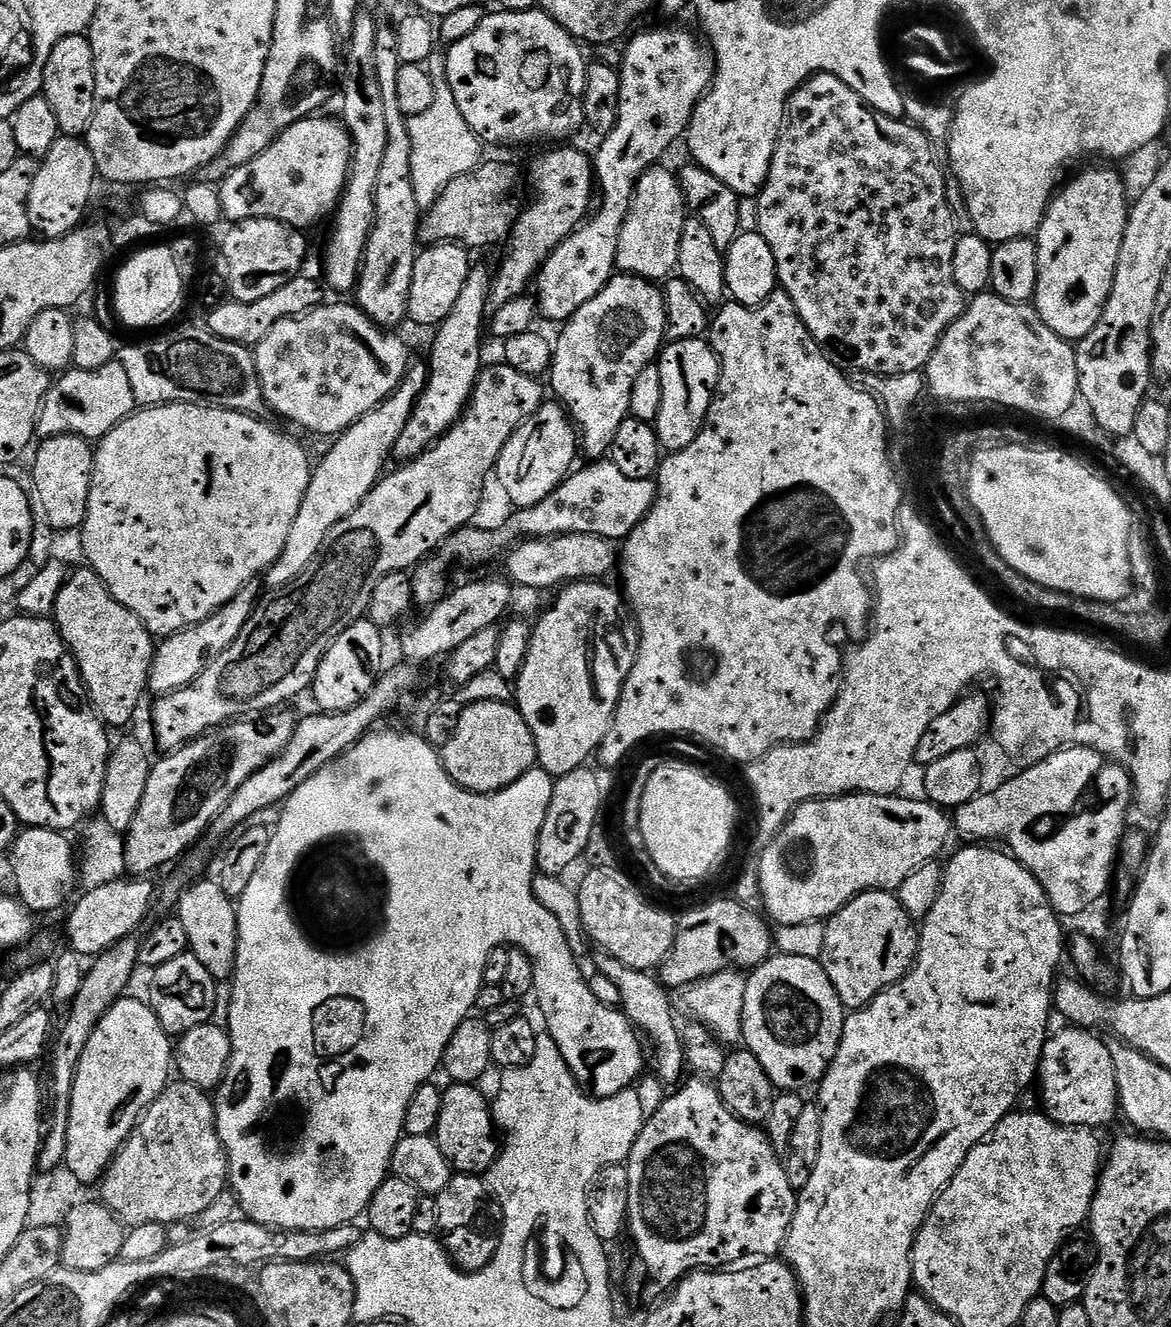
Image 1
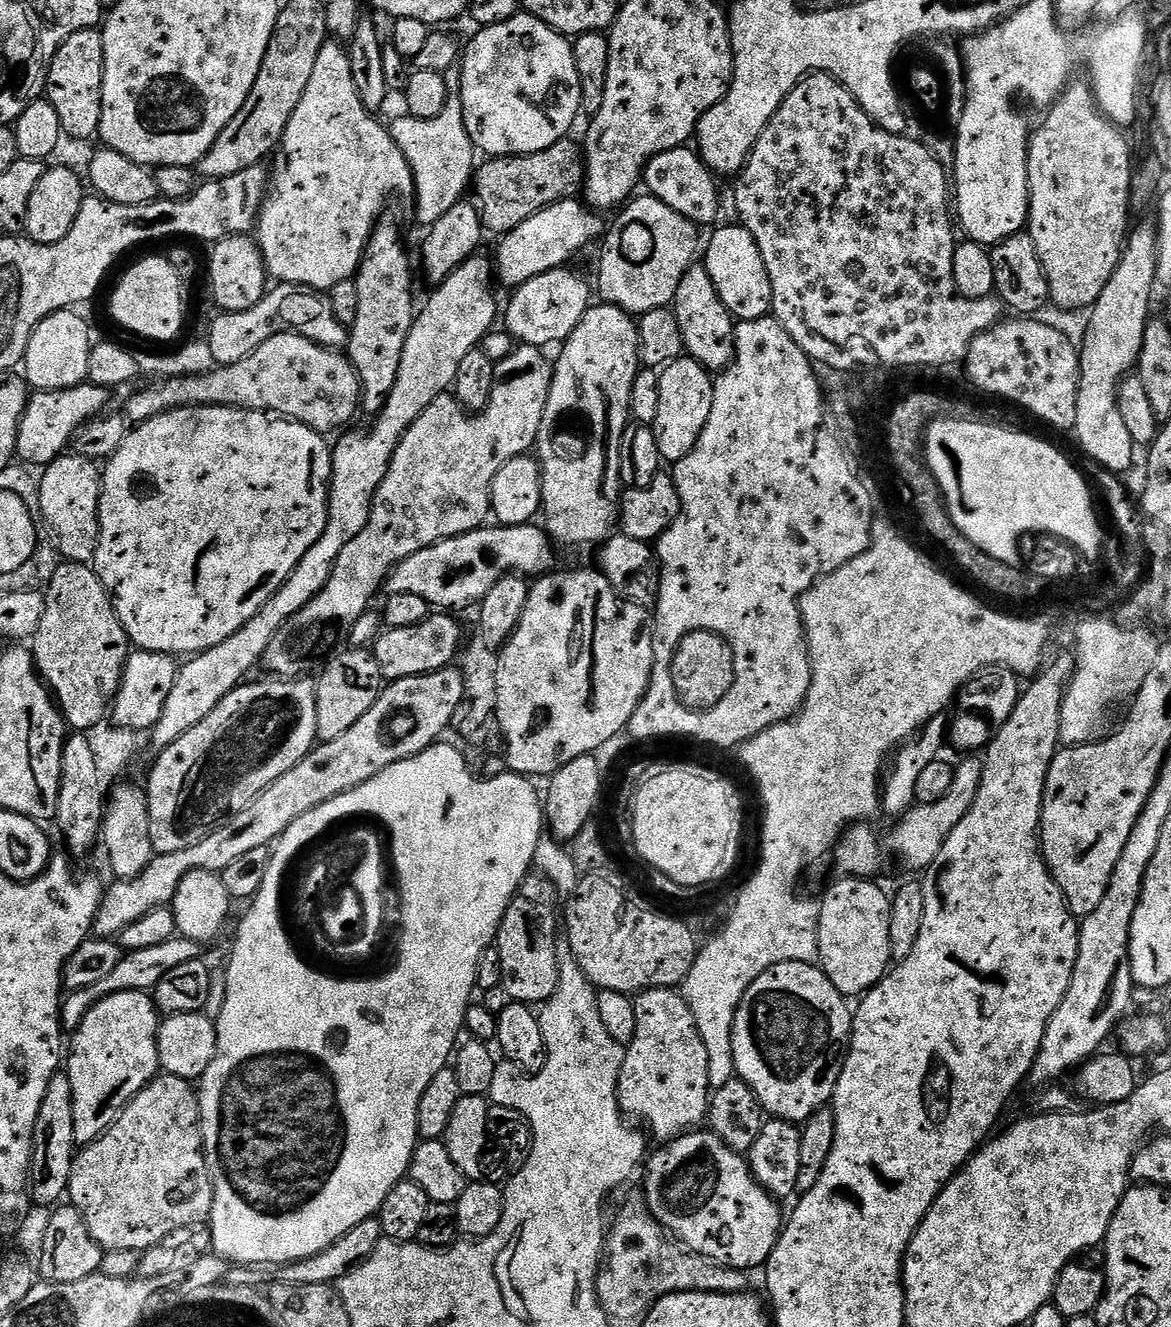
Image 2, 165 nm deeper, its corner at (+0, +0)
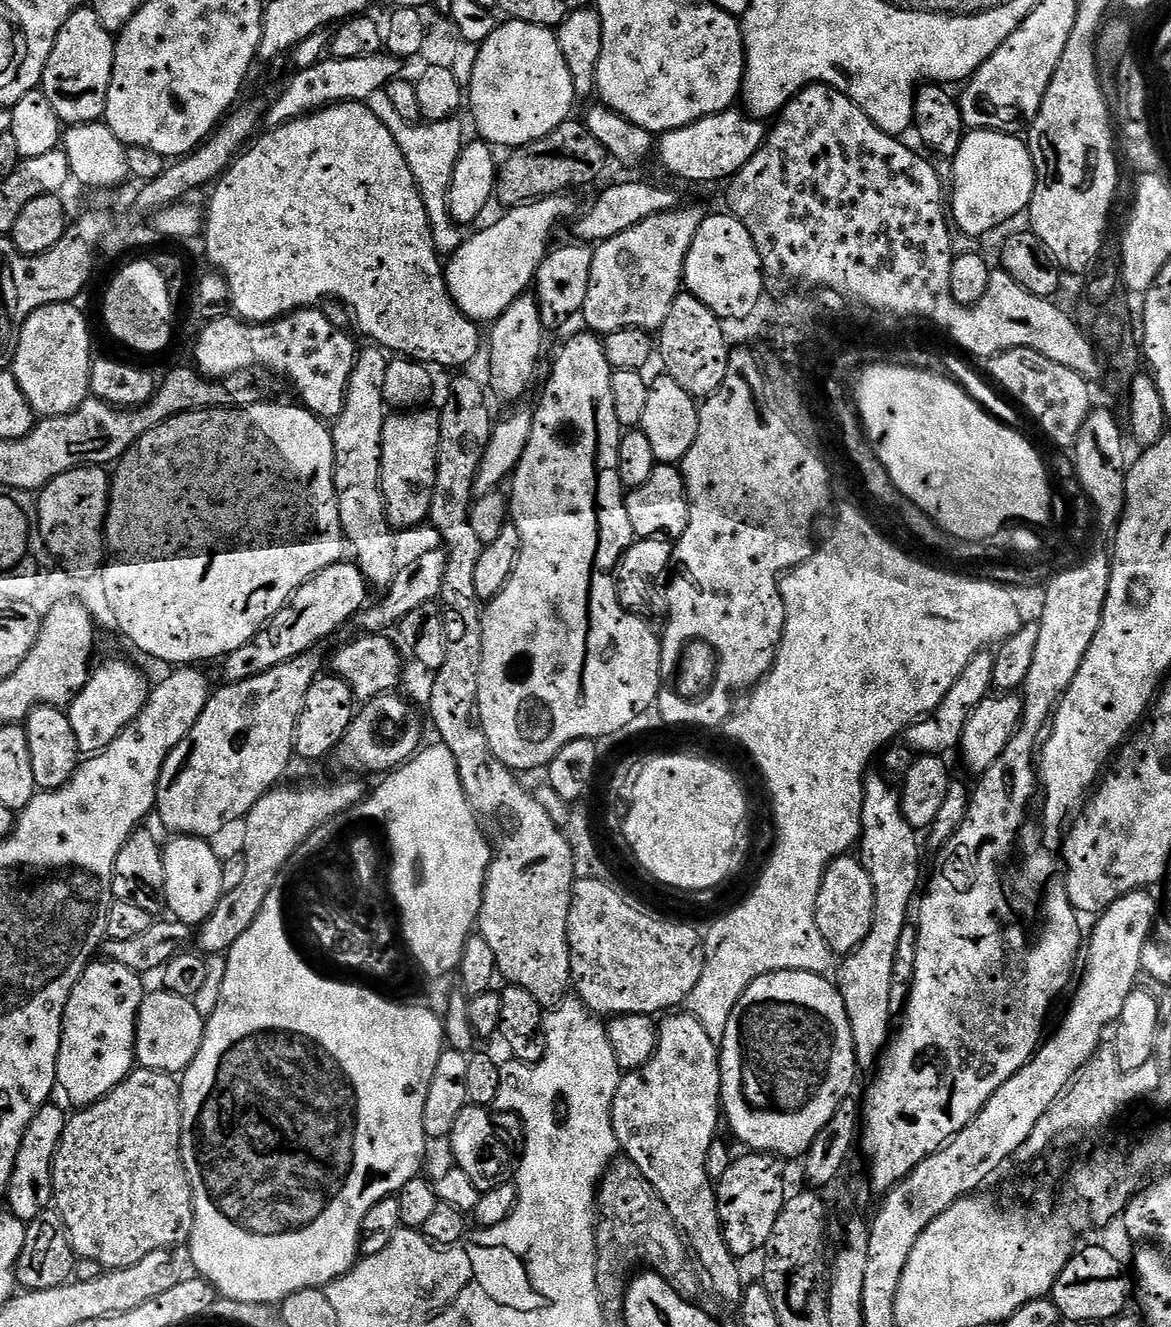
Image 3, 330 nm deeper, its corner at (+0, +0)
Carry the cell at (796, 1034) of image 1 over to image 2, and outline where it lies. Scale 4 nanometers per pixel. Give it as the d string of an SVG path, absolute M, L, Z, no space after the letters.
M782 962L770 966L746 990L732 1023L732 1053L736 1076L754 1090L761 1109L769 1117L803 1125L831 1101L844 1069L848 1041L852 1038L853 1009L816 964Z

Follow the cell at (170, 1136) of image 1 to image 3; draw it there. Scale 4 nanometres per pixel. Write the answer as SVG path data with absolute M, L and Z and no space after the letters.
M137 1067L125 1080L110 1094L103 1096L96 1104L89 1108L81 1108L68 1116L68 1124L62 1134L62 1142L56 1151L56 1157L52 1163L52 1199L55 1211L59 1212L64 1228L68 1231L68 1237L72 1248L79 1259L93 1259L105 1270L113 1268L129 1268L146 1254L154 1254L154 1250L184 1246L191 1241L192 1227L196 1221L194 1210L194 1198L190 1178L184 1169L182 1154L180 1153L180 1139L182 1138L182 1106L180 1105L180 1080L175 1075L166 1072L155 1072L153 1068Z

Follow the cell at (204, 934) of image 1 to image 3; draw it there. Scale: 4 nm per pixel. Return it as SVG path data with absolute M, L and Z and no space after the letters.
M181 836L172 838L169 844L163 845L164 869L166 870L166 890L164 898L166 908L175 919L189 926L203 924L218 906L225 890L222 886L222 860L216 857L207 839L199 836Z

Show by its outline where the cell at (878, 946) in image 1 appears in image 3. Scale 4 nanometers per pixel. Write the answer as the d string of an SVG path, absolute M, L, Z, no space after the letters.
M845 854L825 868L822 886L818 890L816 921L822 938L833 953L847 954L862 946L876 921L876 891L870 874L866 874L859 859Z

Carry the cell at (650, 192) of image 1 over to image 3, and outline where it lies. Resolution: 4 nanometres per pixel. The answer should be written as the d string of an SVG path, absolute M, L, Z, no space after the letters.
M677 206L670 212L659 212L638 226L595 245L590 270L590 290L582 313L587 327L596 334L614 330L640 328L655 333L666 322L684 283L684 263L705 209Z

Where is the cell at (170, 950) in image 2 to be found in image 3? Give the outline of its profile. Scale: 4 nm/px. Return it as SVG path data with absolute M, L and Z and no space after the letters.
M363 779L332 780L329 784L308 784L305 788L284 788L277 786L265 794L248 812L244 824L244 848L242 854L246 858L246 875L241 884L234 890L225 892L220 897L218 906L214 906L211 914L205 918L198 928L199 951L208 956L227 954L250 930L250 926L258 918L262 910L262 902L270 894L280 871L288 865L291 856L304 847L306 838L314 834L328 820L349 812L360 803L366 795Z

